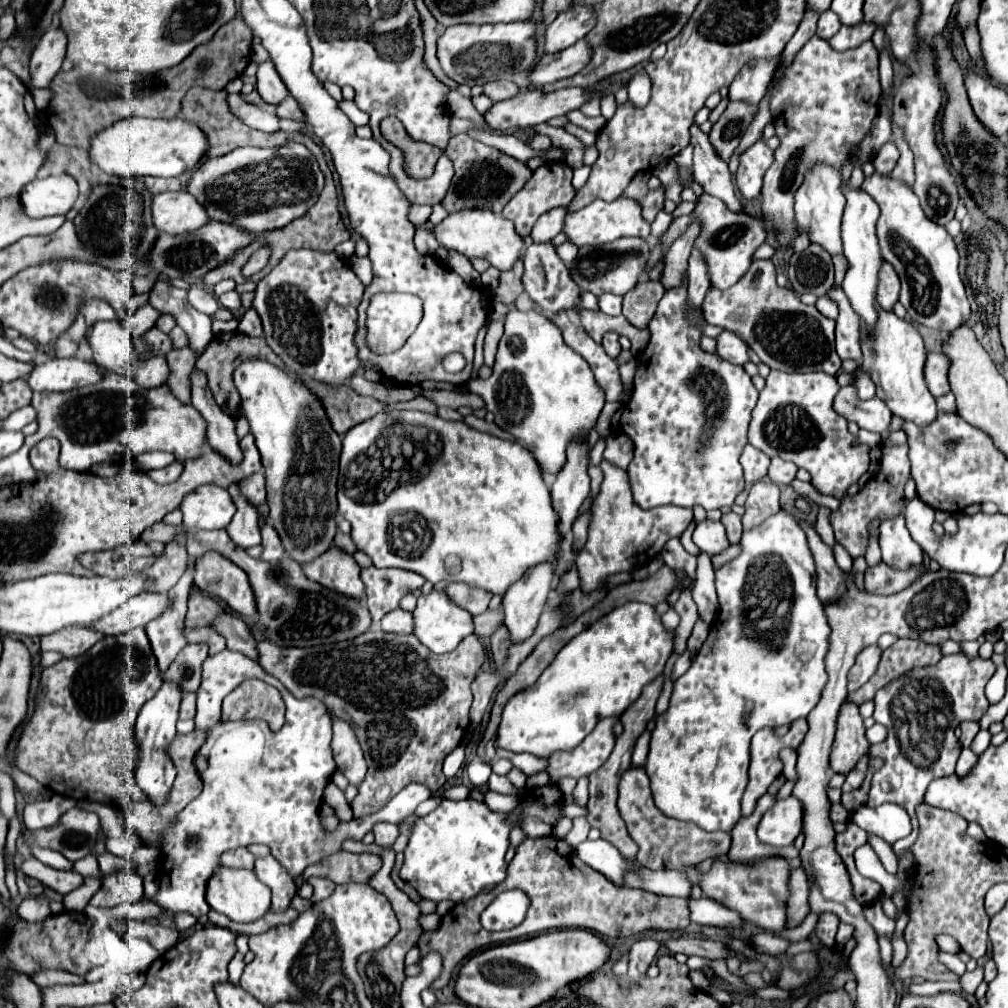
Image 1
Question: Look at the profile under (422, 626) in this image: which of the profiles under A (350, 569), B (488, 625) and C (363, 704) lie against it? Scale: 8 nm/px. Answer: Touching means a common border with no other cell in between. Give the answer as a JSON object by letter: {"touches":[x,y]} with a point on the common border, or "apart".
{"A":"apart","B":{"touches":[473,624]},"C":{"touches":[435,652]}}

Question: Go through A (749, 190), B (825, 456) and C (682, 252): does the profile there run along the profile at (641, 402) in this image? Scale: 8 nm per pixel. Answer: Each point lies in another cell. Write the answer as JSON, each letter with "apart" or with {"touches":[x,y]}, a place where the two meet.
{"A":"apart","B":{"touches":[751,416]},"C":{"touches":[680,281]}}

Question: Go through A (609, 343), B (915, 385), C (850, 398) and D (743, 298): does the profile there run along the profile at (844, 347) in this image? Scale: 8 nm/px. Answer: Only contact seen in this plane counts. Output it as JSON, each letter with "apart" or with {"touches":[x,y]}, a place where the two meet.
{"A":"apart","B":{"touches":[859,342]},"C":"apart","D":{"touches":[835,341]}}

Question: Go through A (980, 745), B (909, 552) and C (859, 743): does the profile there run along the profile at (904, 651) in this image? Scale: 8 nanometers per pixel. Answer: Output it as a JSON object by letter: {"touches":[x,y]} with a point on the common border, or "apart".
{"A":"apart","B":"apart","C":{"touches":[852,702]}}

